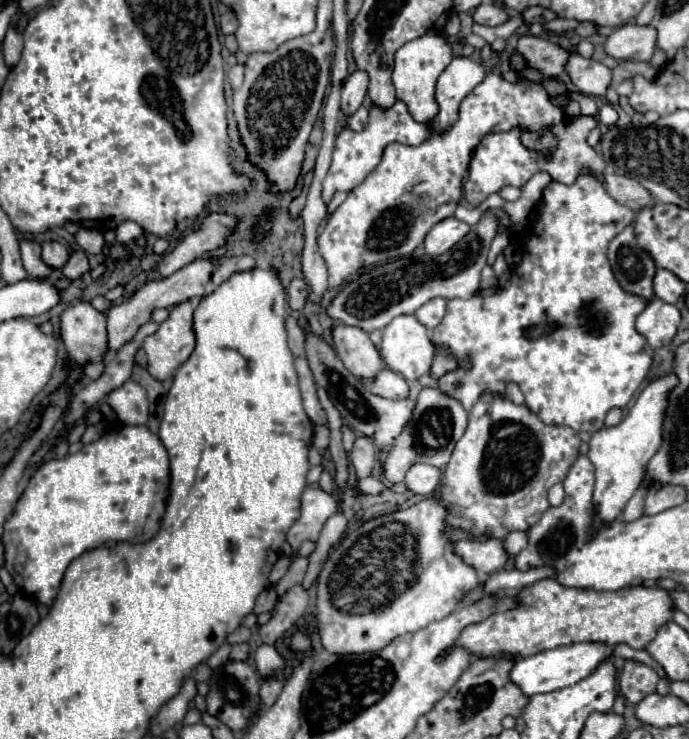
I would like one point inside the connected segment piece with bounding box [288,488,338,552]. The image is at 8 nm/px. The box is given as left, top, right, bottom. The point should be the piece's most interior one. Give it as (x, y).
(317, 507)

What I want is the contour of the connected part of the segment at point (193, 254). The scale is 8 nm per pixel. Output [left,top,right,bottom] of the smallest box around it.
[158,214,238,278]

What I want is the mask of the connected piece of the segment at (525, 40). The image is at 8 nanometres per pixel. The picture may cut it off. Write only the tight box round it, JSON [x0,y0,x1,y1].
[518,36,570,78]

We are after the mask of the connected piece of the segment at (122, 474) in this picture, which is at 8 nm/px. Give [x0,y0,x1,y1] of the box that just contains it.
[2,426,168,606]

